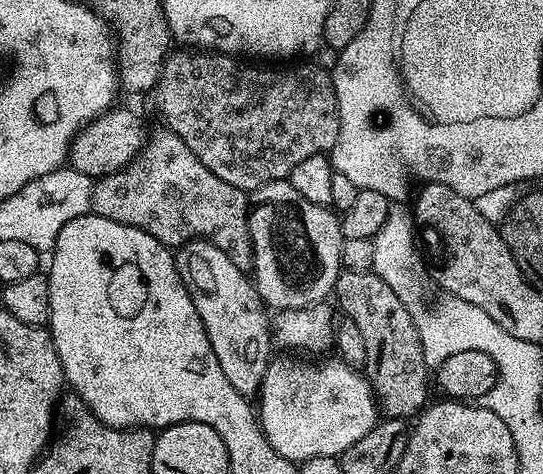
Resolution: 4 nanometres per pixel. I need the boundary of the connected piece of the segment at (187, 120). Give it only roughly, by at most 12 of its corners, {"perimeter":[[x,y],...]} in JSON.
{"perimeter":[[174,50],[163,125],[228,186],[340,134],[333,75]]}

